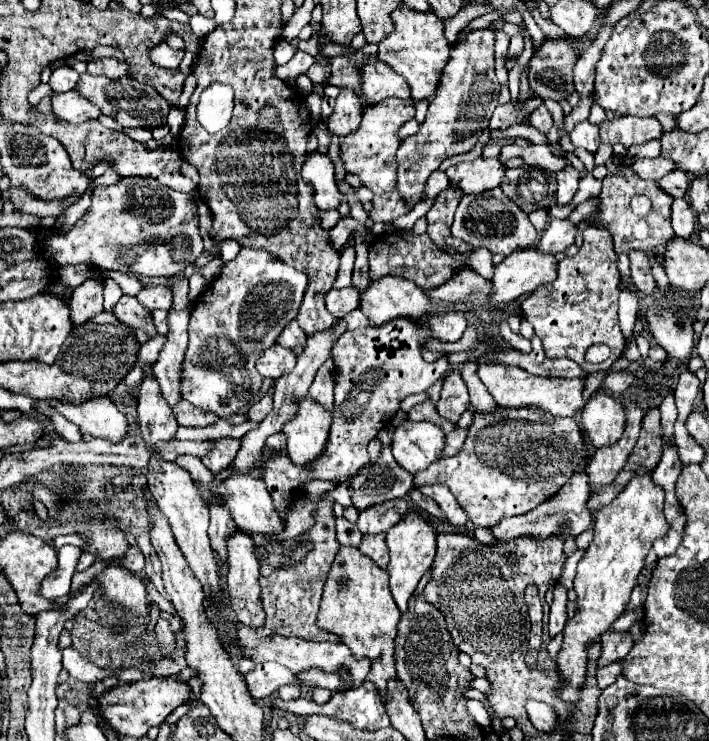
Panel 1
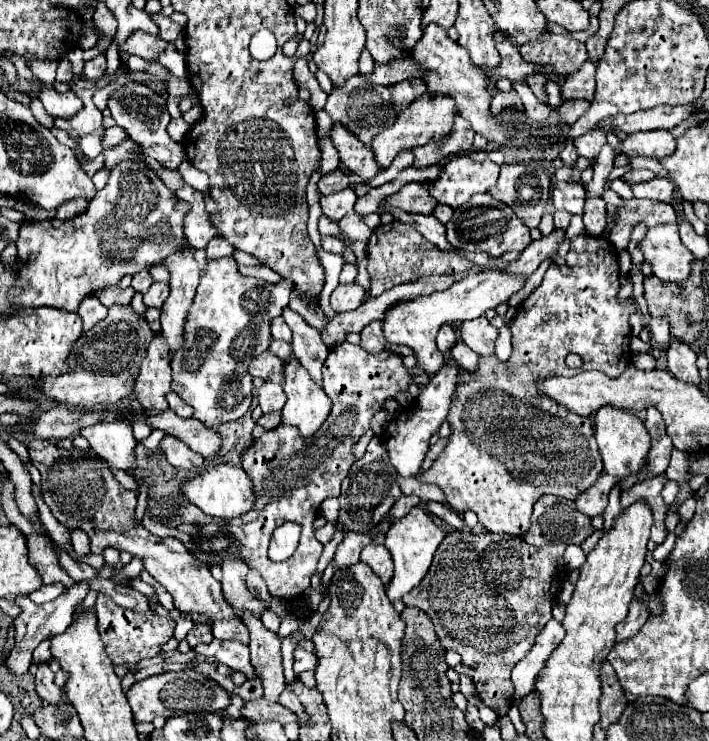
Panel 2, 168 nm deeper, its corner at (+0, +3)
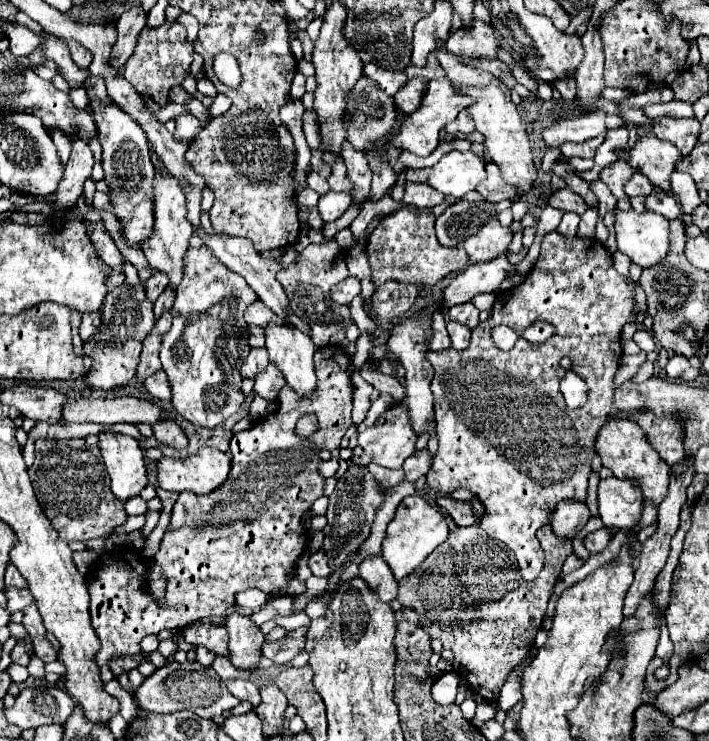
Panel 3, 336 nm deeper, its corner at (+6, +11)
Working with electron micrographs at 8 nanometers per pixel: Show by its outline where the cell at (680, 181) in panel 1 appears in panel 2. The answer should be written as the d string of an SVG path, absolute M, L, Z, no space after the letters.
M654 177L652 181L648 181L644 185L632 183L630 187L632 187L634 197L646 197L646 199L664 201L664 203L670 203L674 199L674 191L676 191L676 185L666 177Z

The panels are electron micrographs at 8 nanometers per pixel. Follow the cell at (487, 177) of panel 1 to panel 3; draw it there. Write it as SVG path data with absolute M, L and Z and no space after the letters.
M450 151L428 169L406 169L406 183L426 183L456 199L474 191L484 179L484 159L472 151Z

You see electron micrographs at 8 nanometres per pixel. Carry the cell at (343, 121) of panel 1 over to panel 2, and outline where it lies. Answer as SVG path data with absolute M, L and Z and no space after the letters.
M332 123L330 139L340 153L340 161L354 173L358 173L364 181L370 181L378 173L378 165L374 161L374 153L368 145L360 145L360 139L352 133L352 129L344 129L344 125Z

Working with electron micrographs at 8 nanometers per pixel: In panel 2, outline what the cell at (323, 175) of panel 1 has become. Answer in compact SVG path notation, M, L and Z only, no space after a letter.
M348 191L348 193L330 193L330 195L322 195L320 205L326 217L330 217L332 221L340 221L348 211L354 209L356 203L356 193Z

